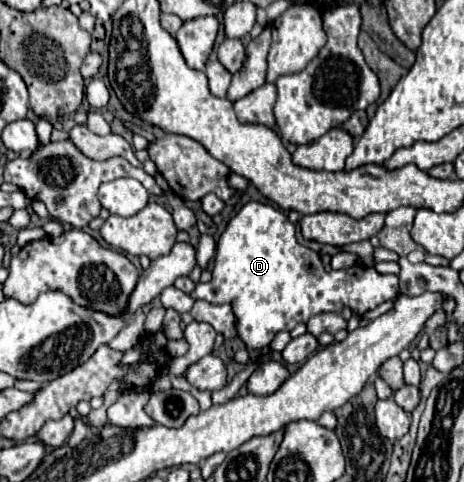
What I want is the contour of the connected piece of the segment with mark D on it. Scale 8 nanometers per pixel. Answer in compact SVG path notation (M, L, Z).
M248 202L226 226L216 244L212 280L198 284L190 296L210 304L230 304L236 316L238 338L248 350L270 346L282 330L322 312L340 312L348 306L360 316L398 296L398 276L378 274L368 266L326 272L318 252L298 244L296 228L284 212L270 204Z

